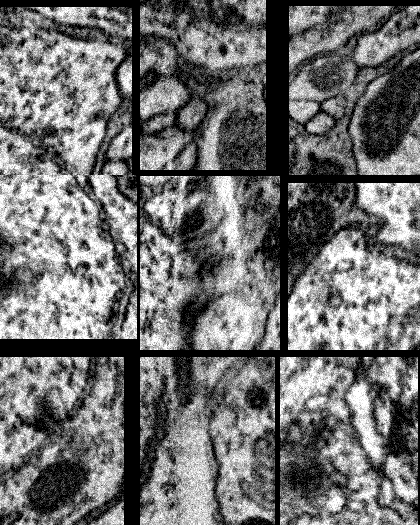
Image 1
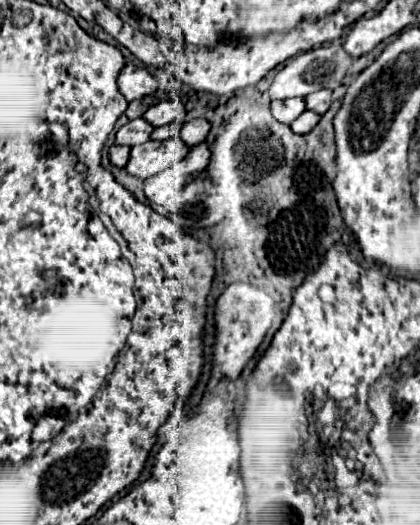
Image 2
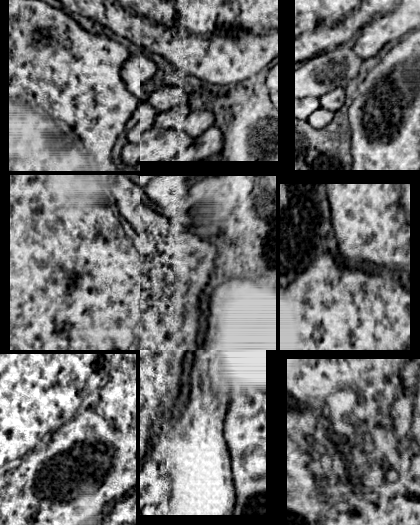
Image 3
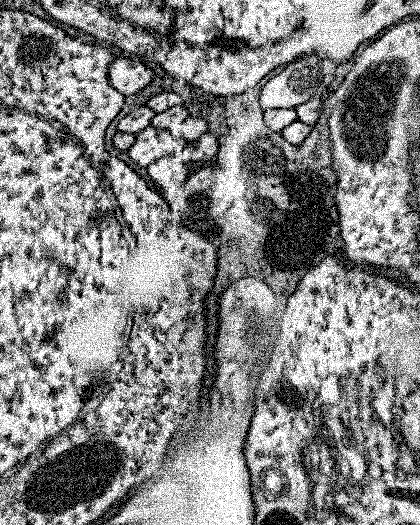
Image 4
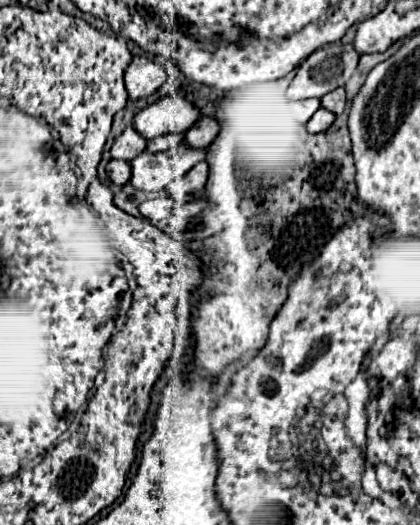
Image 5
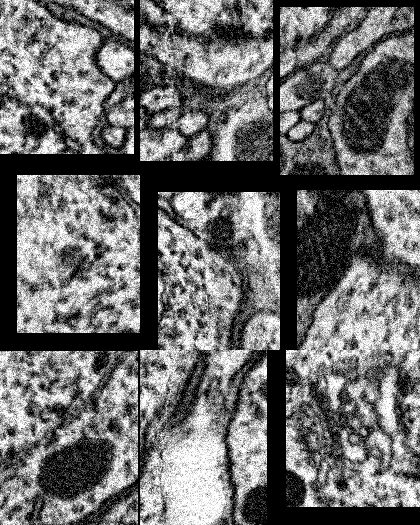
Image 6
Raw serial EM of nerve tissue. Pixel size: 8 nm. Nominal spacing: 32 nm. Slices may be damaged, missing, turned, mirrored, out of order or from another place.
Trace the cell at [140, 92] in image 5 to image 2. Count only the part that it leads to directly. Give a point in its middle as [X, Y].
[136, 83]

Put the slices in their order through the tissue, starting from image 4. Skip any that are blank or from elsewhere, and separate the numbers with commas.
4, 3, 6, 2, 1, 5

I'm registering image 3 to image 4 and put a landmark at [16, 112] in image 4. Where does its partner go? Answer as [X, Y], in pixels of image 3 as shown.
[20, 107]

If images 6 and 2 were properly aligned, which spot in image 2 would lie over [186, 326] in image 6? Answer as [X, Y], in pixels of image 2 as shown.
[160, 320]

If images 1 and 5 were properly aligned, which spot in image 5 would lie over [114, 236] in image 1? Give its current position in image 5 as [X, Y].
[114, 243]

